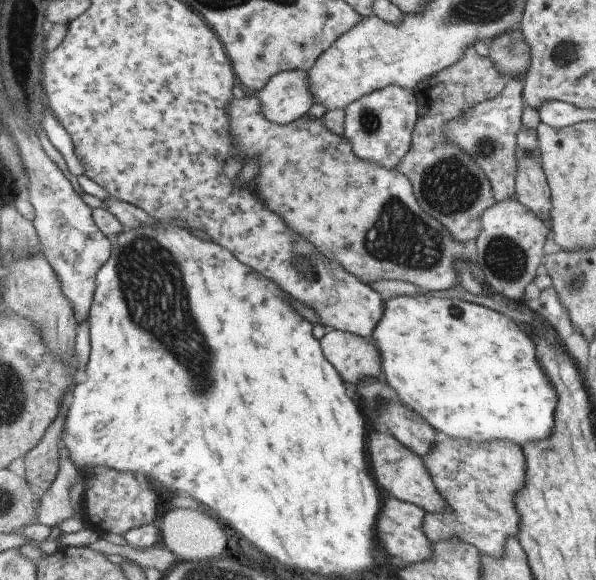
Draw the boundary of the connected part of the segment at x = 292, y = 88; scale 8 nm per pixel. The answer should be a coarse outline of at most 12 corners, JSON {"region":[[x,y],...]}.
{"region":[[309,72],[276,74],[256,93],[285,125],[316,111]]}

